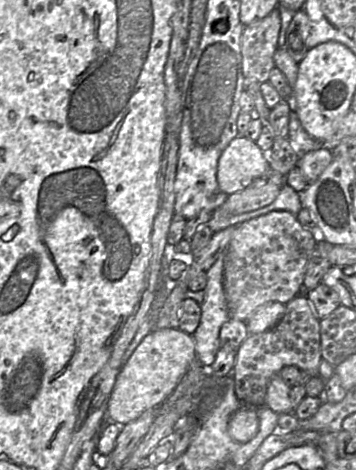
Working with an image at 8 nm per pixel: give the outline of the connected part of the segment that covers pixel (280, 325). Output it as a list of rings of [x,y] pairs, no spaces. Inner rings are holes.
[[[303,293],[295,296],[285,306],[284,316],[273,328],[262,333],[248,334],[236,350],[231,373],[234,390],[236,397],[247,405],[264,405],[270,380],[285,366],[296,366],[311,377],[319,376],[319,363],[322,359],[319,319]]]

